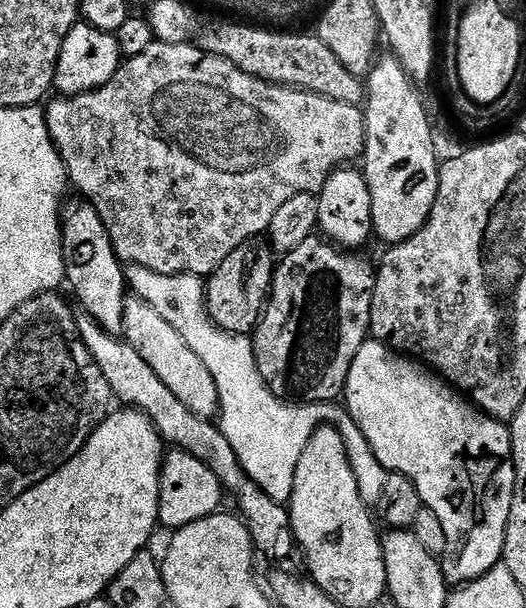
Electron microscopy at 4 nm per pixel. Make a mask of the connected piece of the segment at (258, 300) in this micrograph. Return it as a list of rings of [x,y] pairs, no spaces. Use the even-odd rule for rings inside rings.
[[[254,240],[239,244],[223,264],[205,282],[205,306],[209,309],[209,319],[220,330],[232,334],[252,335],[256,330],[265,303],[269,300],[269,290],[273,287],[275,251],[268,241]]]

